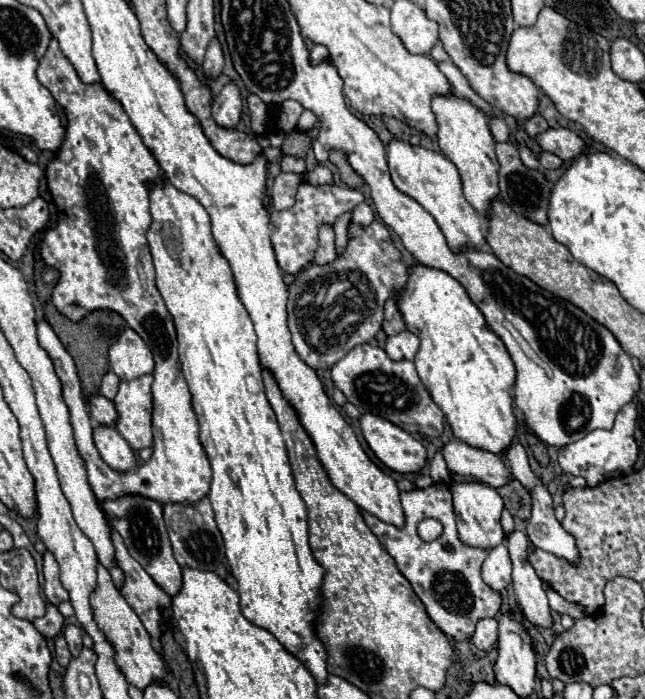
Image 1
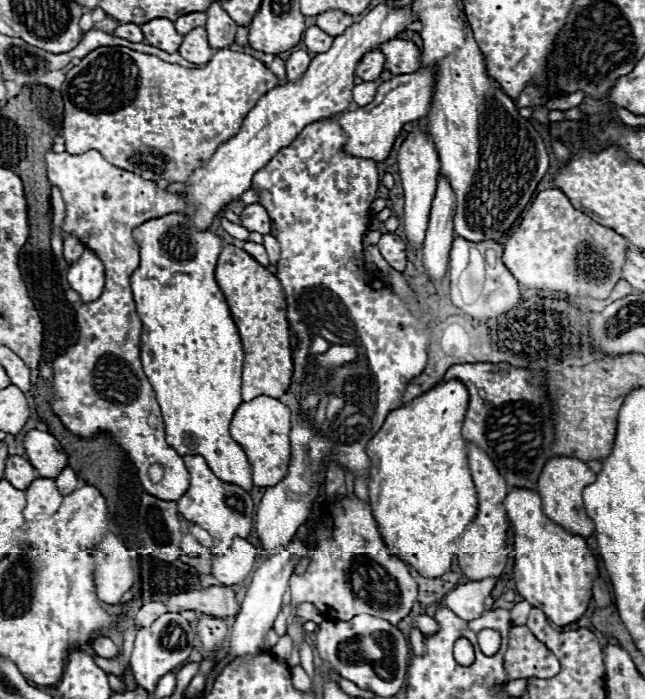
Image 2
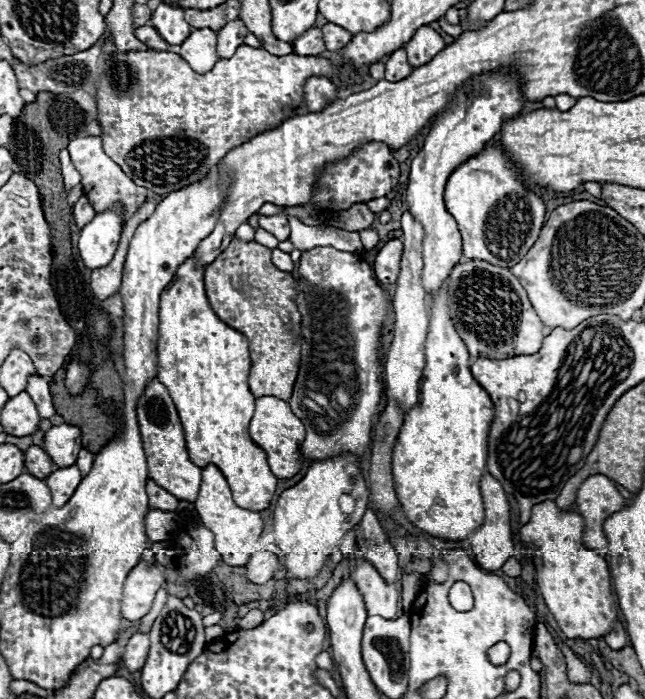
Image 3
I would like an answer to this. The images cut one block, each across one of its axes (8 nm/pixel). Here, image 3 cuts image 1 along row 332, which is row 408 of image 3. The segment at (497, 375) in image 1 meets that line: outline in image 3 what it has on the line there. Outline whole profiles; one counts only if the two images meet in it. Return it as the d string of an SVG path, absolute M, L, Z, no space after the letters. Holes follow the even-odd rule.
M446 286L434 296L432 306L426 307L430 316L430 330L426 338L426 368L420 382L418 404L406 414L400 436L394 446L394 482L398 500L408 520L426 534L448 540L464 540L484 524L484 502L480 494L480 480L486 474L488 460L488 432L494 420L494 404L488 392L474 380L470 372L470 354L448 318Z

